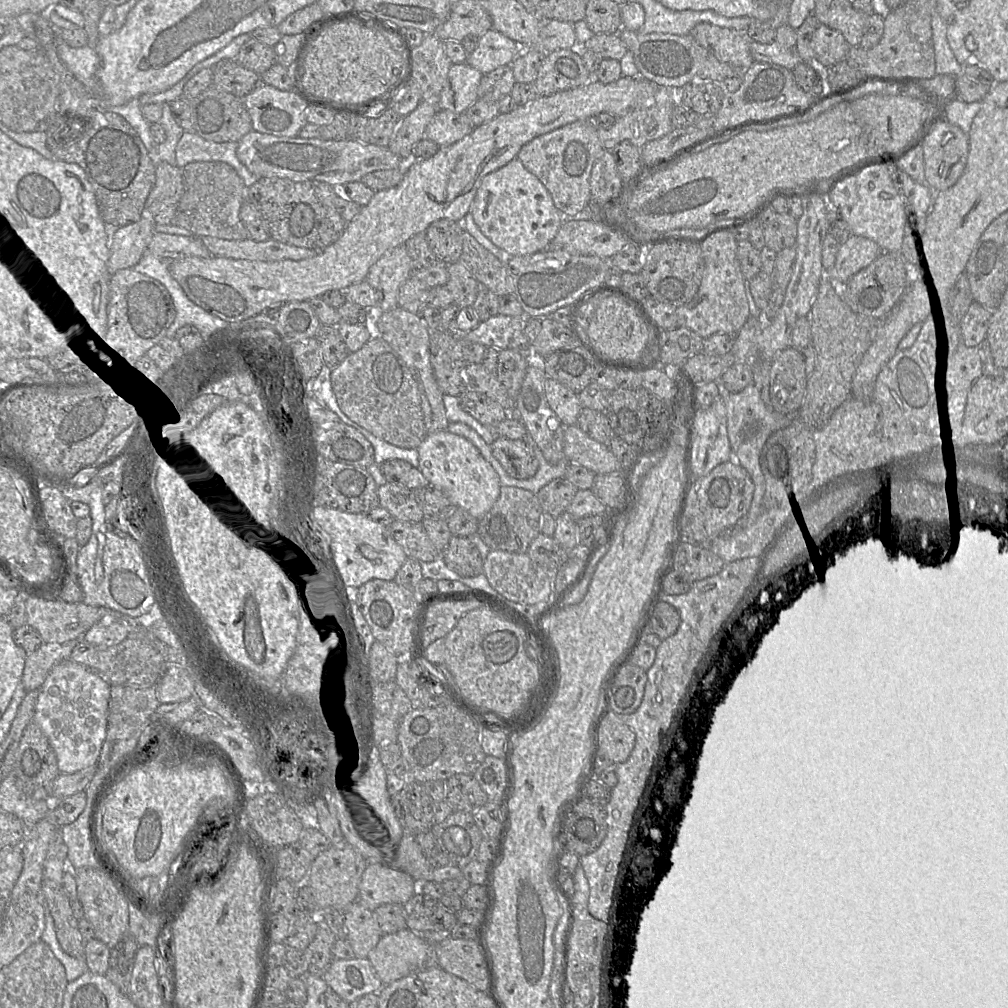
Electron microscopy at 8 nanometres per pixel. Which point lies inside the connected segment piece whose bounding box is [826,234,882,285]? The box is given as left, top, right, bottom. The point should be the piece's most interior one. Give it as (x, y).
(857, 252)

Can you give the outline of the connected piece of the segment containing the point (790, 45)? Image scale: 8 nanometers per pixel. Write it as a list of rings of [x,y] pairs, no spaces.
[[[782,25],[775,30],[775,37],[769,44],[749,42],[754,62],[770,63],[793,70],[801,58],[796,48],[796,29]]]

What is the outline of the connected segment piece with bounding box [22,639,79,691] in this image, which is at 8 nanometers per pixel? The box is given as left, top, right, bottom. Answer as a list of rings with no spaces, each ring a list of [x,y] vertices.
[[[79,640],[65,643],[46,643],[28,654],[22,674],[22,685],[25,691],[39,689],[51,669],[61,661],[70,659],[70,655]]]

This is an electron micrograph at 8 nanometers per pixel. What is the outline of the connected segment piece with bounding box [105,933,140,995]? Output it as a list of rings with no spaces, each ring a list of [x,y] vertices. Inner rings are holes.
[[[127,933],[110,949],[109,965],[105,976],[125,995],[128,995],[135,957],[139,947],[134,936]]]

